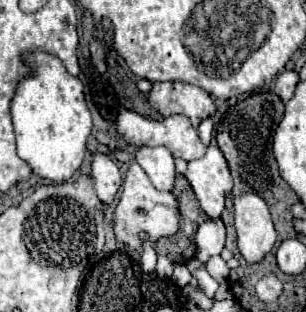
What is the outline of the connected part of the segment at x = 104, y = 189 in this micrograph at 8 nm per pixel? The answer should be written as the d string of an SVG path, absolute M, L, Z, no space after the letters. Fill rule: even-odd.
M103 154L93 156L93 180L97 196L103 204L111 204L117 196L117 190L121 188L121 172L115 162L111 162Z

